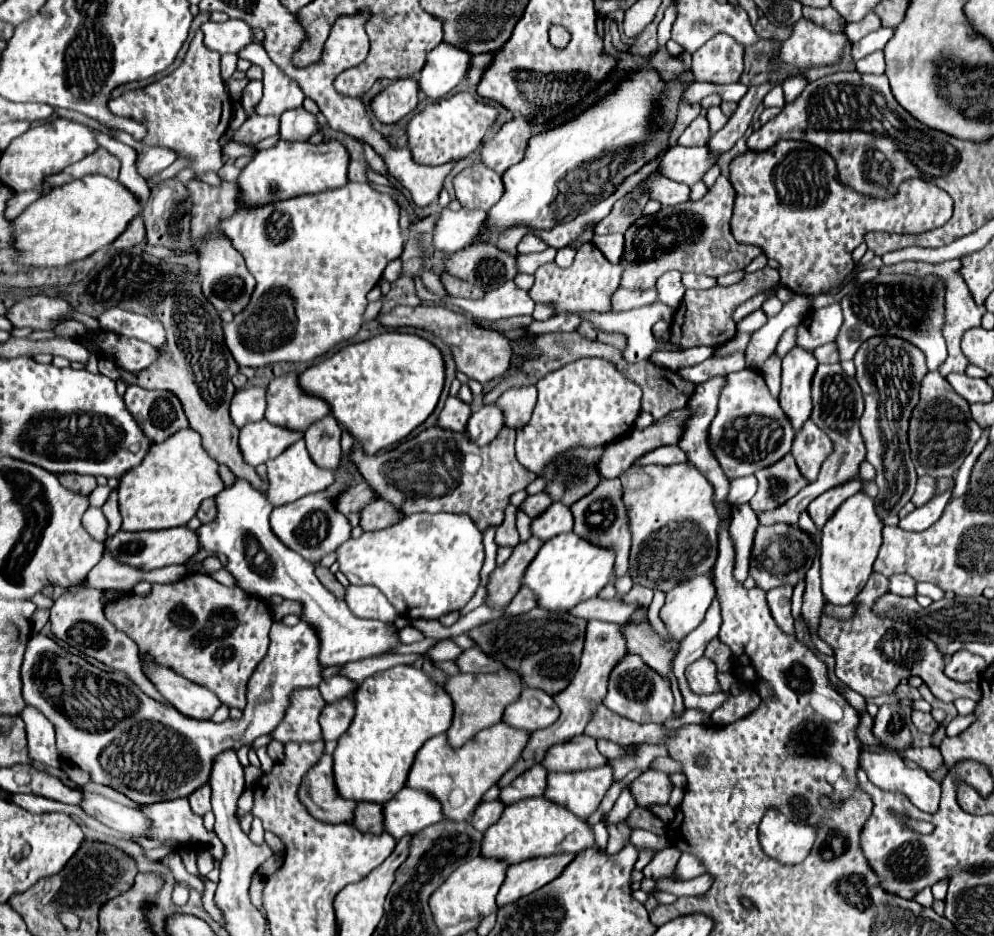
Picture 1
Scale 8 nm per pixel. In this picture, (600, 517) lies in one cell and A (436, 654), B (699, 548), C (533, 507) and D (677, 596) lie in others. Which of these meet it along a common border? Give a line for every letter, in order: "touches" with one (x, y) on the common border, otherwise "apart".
A: apart
B: touches (628, 523)
C: apart
D: apart

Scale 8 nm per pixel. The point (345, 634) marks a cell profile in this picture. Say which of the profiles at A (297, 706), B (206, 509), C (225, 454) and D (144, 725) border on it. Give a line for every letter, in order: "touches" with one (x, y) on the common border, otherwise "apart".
A: apart
B: touches (215, 513)
C: touches (250, 484)
D: touches (319, 640)

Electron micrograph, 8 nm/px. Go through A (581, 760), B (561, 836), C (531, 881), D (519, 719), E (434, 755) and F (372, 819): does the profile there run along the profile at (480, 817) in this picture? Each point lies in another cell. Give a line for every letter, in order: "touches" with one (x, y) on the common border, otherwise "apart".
A: apart
B: touches (495, 822)
C: apart
D: apart
E: touches (473, 811)
F: apart

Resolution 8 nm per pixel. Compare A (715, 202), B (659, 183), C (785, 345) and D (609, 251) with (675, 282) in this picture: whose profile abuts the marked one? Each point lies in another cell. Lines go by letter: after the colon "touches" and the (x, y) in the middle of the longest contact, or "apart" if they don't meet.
A: touches (659, 278)
B: apart
C: apart
D: apart

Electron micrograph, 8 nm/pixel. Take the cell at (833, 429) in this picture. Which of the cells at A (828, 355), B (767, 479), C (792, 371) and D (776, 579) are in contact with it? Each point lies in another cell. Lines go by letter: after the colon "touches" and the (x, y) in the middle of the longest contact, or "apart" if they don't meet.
A: touches (828, 363)
B: touches (785, 501)
C: touches (810, 392)
D: touches (779, 522)

